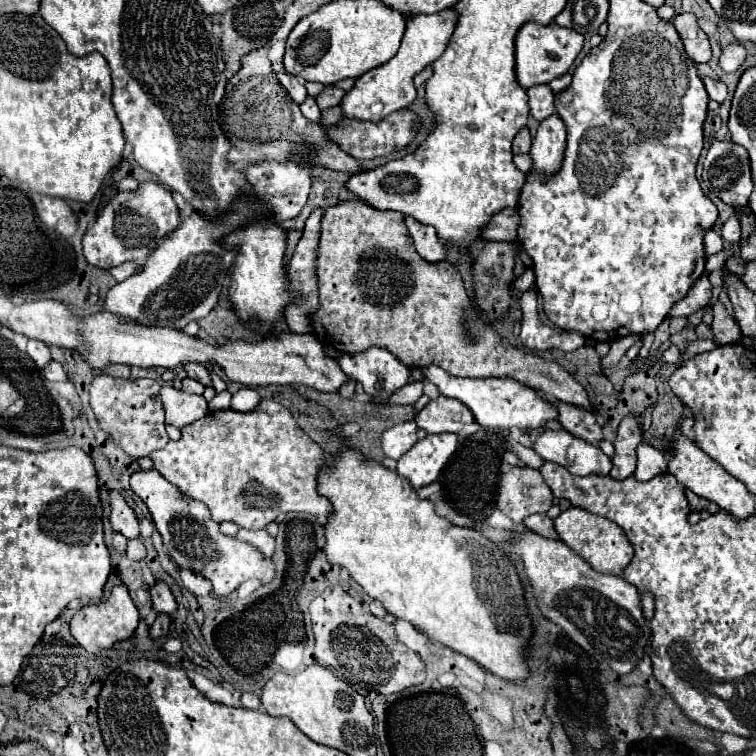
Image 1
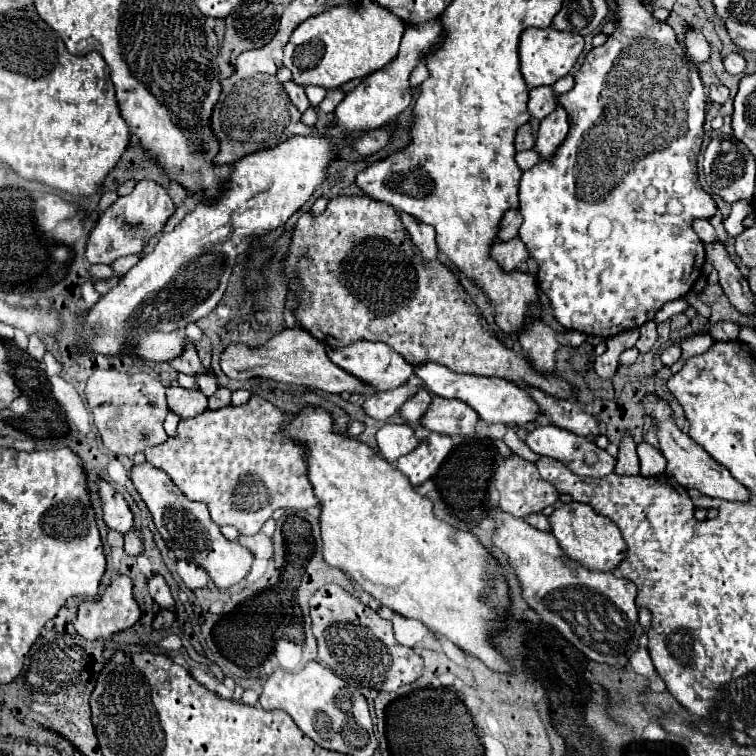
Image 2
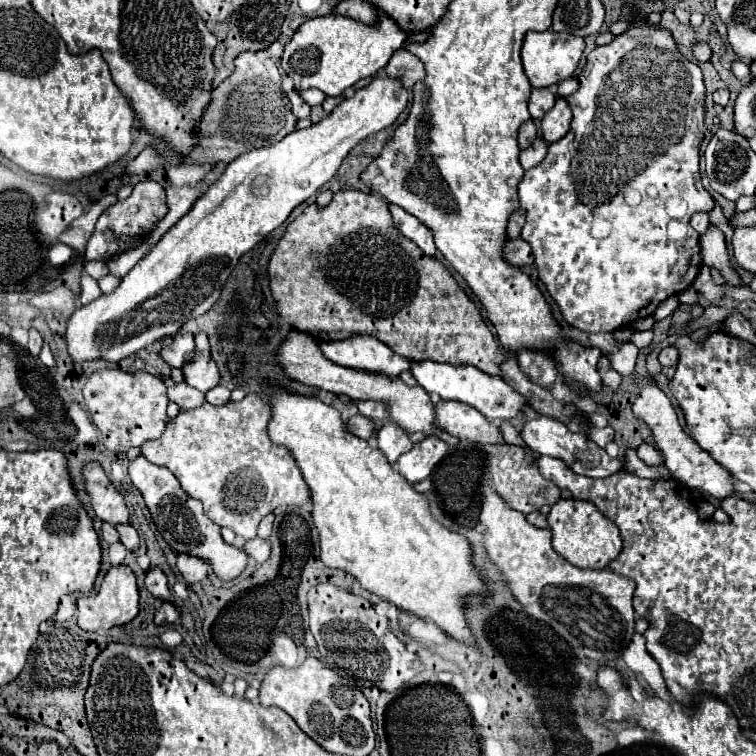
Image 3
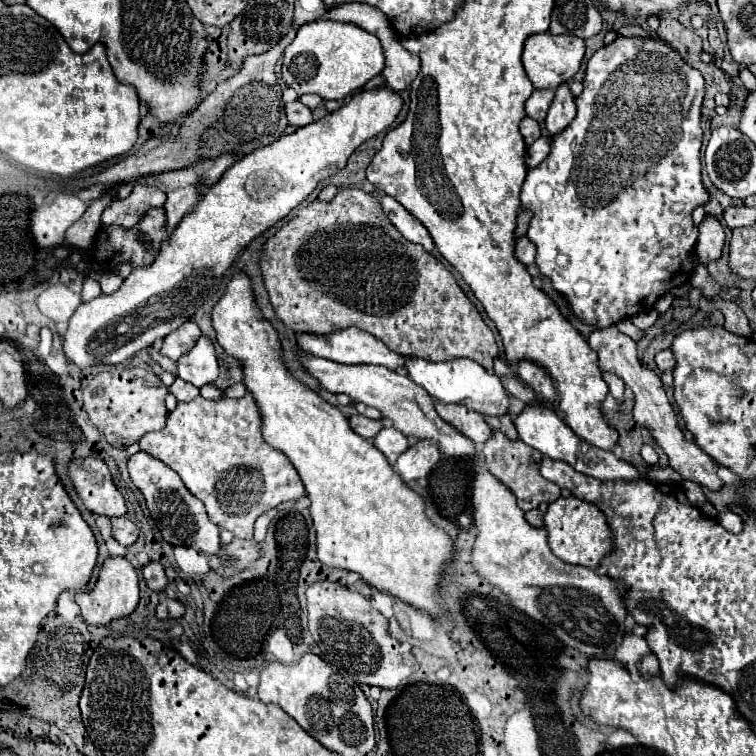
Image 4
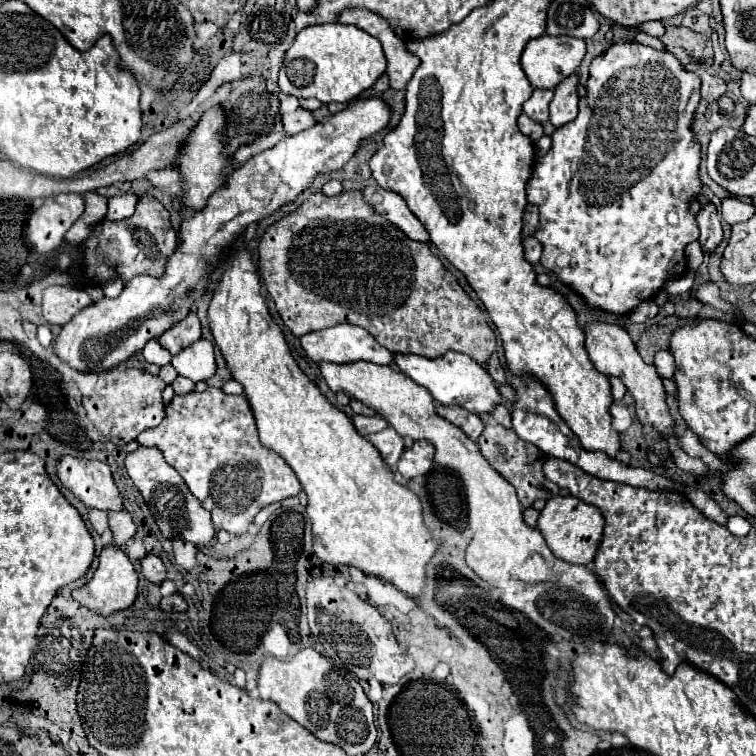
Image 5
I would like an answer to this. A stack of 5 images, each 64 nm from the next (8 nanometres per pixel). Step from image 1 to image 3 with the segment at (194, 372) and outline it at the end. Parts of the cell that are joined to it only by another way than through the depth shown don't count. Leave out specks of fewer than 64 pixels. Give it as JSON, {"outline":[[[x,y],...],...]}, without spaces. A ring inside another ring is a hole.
{"outline":[[[184,332],[182,336],[176,336],[174,338],[174,342],[168,346],[168,348],[164,348],[162,352],[160,352],[160,356],[164,358],[164,362],[166,364],[170,364],[172,368],[184,368],[194,356],[194,338],[192,338],[192,334],[190,332]]]}

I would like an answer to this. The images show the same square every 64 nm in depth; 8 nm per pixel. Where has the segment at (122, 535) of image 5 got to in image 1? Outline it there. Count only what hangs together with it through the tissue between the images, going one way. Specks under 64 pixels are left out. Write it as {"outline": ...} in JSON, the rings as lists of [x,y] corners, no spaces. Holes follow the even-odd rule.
{"outline":[[[136,538],[136,540],[130,540],[130,542],[128,542],[126,556],[128,556],[130,560],[142,560],[142,558],[146,558],[146,548],[144,548],[144,544],[142,544],[142,540],[140,540],[140,538]]]}

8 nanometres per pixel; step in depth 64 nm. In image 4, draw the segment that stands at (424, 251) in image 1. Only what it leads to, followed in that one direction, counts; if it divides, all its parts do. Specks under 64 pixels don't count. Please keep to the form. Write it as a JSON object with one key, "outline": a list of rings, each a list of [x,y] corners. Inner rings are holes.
{"outline":[[[382,196],[380,198],[380,204],[386,212],[386,216],[390,218],[390,222],[394,224],[394,228],[410,242],[414,244],[420,244],[426,252],[432,252],[434,248],[434,242],[432,242],[432,236],[430,232],[408,212],[402,208],[402,204],[398,204],[394,198],[390,196]]]}

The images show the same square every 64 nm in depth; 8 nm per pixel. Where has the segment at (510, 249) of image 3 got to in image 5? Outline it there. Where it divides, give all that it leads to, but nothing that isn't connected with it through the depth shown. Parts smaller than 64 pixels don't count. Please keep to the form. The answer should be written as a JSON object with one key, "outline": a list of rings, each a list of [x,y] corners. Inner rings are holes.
{"outline":[[[528,236],[522,240],[522,246],[524,246],[526,260],[530,260],[530,264],[536,264],[538,258],[542,256],[542,244],[534,236]]]}

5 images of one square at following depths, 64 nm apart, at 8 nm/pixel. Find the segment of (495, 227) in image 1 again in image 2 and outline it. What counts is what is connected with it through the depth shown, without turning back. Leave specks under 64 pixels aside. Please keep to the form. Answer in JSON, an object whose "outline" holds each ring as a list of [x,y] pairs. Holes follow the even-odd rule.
{"outline":[[[510,210],[506,212],[506,216],[502,216],[500,220],[500,230],[498,230],[498,240],[510,240],[518,236],[518,228],[522,224],[522,214],[518,210]]]}

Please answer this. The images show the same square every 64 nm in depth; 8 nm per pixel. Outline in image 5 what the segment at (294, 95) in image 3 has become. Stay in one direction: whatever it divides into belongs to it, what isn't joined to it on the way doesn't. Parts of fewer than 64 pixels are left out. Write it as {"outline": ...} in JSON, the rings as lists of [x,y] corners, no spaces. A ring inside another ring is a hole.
{"outline":[[[296,108],[294,112],[282,114],[282,124],[284,124],[286,134],[298,134],[298,132],[302,132],[302,130],[314,126],[316,120],[314,120],[314,116],[312,116],[308,110]]]}

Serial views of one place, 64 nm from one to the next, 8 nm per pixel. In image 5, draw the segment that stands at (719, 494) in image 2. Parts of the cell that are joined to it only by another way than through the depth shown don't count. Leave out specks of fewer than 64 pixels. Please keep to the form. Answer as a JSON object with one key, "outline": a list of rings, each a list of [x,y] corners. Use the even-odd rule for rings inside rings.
{"outline":[[[596,322],[596,324],[590,324],[586,326],[584,330],[586,334],[586,350],[588,350],[588,356],[590,360],[594,362],[594,366],[606,374],[606,376],[618,376],[628,392],[634,396],[634,402],[636,402],[636,416],[640,420],[642,426],[652,426],[660,436],[662,440],[666,440],[668,444],[668,450],[674,458],[674,464],[688,472],[688,474],[694,474],[694,476],[710,476],[710,470],[708,466],[698,458],[698,456],[688,456],[680,444],[678,444],[678,438],[676,438],[676,432],[674,432],[674,418],[672,414],[668,412],[668,404],[666,404],[666,390],[662,386],[662,378],[658,376],[656,368],[654,366],[648,366],[642,362],[632,338],[628,336],[628,332],[624,328],[620,328],[618,324],[608,324],[608,322]]]}

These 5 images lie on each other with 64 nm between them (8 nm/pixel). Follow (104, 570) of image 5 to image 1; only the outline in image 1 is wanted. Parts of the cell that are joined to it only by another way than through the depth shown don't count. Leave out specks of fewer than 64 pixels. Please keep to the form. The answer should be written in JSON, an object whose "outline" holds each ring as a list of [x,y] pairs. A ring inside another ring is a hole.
{"outline":[[[124,584],[114,586],[110,598],[98,606],[84,606],[78,610],[70,622],[70,632],[78,646],[82,646],[88,654],[98,654],[102,650],[110,650],[116,642],[122,642],[134,634],[138,626],[138,610],[126,590]]]}

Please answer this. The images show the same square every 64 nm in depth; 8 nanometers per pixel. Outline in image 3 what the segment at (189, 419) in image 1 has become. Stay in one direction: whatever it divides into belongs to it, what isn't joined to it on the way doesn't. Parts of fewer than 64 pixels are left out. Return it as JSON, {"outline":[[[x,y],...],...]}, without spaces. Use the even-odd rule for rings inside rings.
{"outline":[[[186,382],[170,386],[168,388],[168,398],[172,402],[176,402],[180,410],[194,410],[194,408],[198,408],[198,406],[202,406],[206,402],[204,394],[200,390],[196,390],[196,388],[188,386]]]}

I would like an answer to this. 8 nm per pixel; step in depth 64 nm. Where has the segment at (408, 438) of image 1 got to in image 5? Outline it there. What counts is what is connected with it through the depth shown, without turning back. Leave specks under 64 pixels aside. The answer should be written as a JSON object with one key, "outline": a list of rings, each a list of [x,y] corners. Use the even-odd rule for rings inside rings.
{"outline":[[[392,426],[384,428],[378,434],[368,436],[368,440],[378,448],[378,452],[382,454],[382,458],[386,460],[388,466],[394,466],[398,462],[400,454],[404,452],[404,440]]]}

